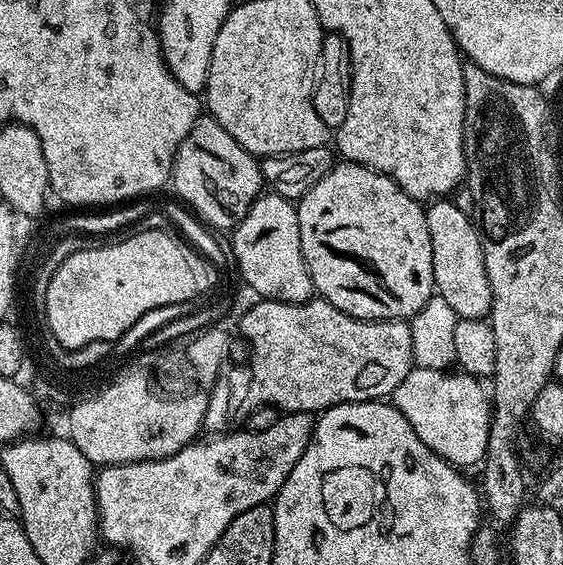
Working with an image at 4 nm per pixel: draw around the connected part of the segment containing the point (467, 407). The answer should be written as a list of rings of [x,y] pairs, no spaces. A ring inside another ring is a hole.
[[[412,367],[392,393],[392,403],[401,410],[417,436],[443,460],[458,468],[480,465],[488,448],[491,400],[476,377],[455,370]]]

